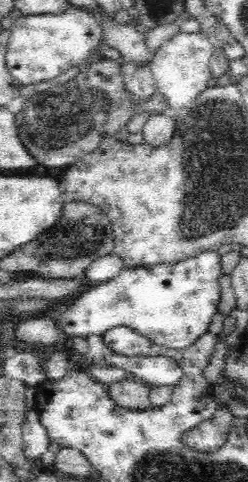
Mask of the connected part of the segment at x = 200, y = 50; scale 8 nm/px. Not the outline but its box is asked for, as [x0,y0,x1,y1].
[150,32,213,114]

